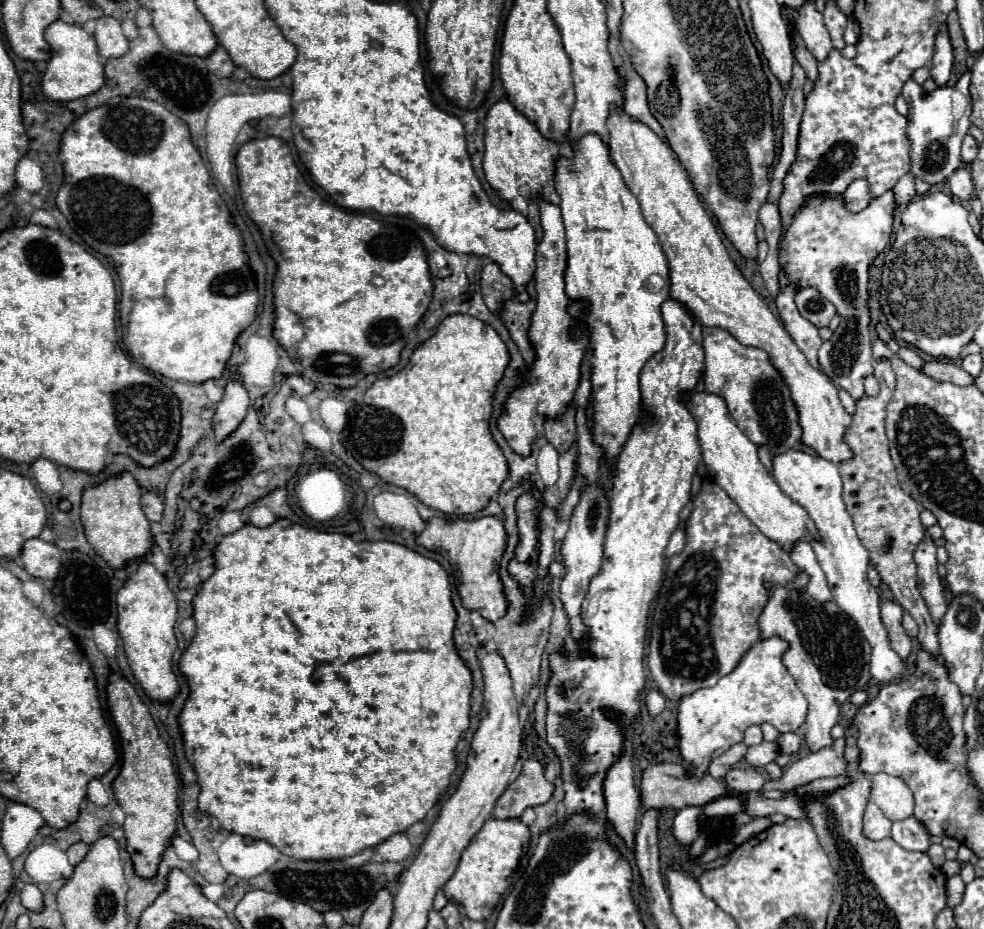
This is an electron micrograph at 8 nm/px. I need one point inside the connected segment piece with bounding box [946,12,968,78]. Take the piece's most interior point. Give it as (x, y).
(955, 34)

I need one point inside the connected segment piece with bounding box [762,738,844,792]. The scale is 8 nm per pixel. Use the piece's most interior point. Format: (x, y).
(829, 761)

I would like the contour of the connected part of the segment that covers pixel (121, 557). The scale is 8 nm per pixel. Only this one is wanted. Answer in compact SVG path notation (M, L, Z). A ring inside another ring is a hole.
M132 474L110 478L82 494L82 524L86 538L94 552L104 558L112 568L124 568L134 558L144 558L152 550L150 522L140 506L142 488L136 486Z

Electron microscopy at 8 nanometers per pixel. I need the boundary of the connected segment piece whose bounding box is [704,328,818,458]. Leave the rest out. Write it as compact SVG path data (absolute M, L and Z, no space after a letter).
M704 328L704 338L718 342L704 342L704 386L708 392L720 394L726 400L736 426L756 446L770 446L768 452L772 456L788 450L802 450L816 458L816 450L802 444L802 428L798 424L798 412L790 388L782 374L772 366L770 356L760 348L742 346L730 332L720 328Z

